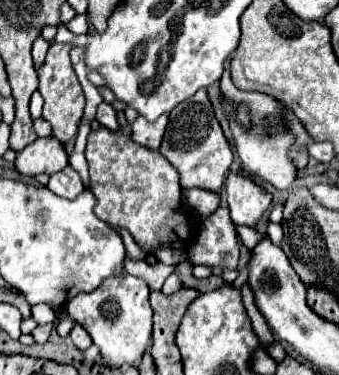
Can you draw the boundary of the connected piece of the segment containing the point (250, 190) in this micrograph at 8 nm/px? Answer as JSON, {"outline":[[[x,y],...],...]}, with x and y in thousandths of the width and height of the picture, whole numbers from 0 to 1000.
{"outline":[[[678,464],[667,485],[673,555],[696,603],[749,608],[773,571],[802,555],[802,517],[749,491],[732,469]]]}

